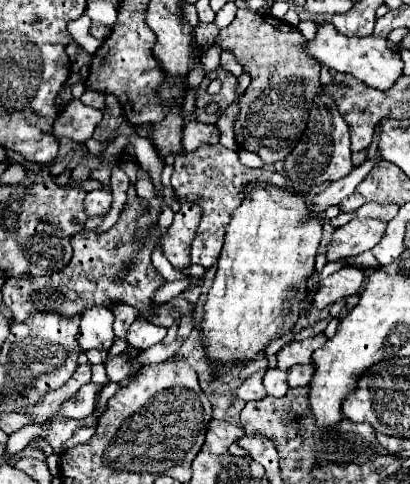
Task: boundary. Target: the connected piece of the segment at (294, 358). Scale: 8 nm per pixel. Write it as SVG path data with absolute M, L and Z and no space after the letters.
M325 334L311 336L301 342L291 342L277 352L277 368L289 370L295 364L311 364L311 354L327 342Z

